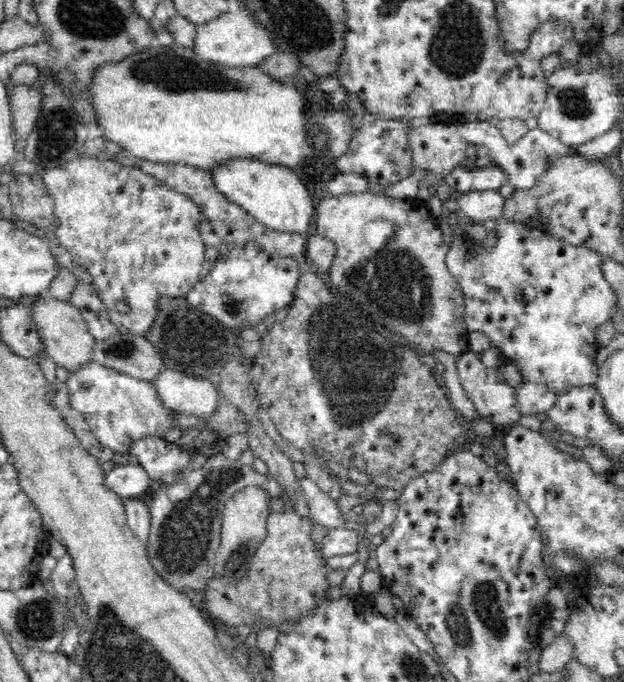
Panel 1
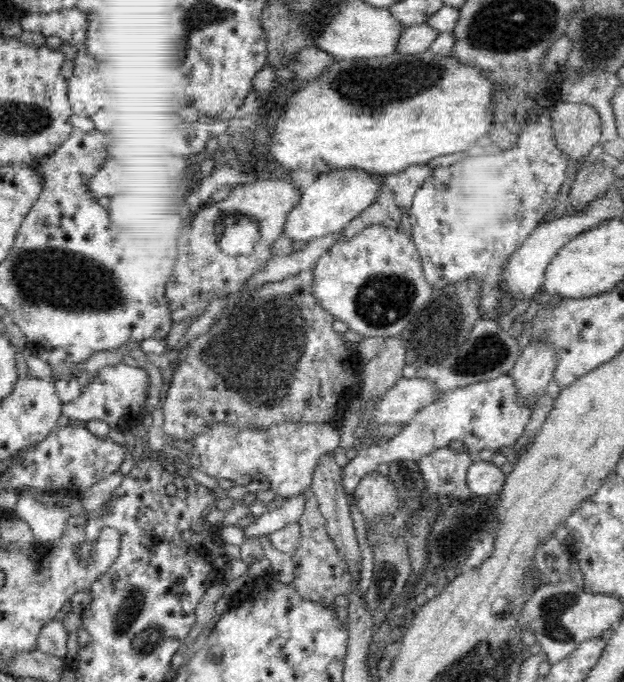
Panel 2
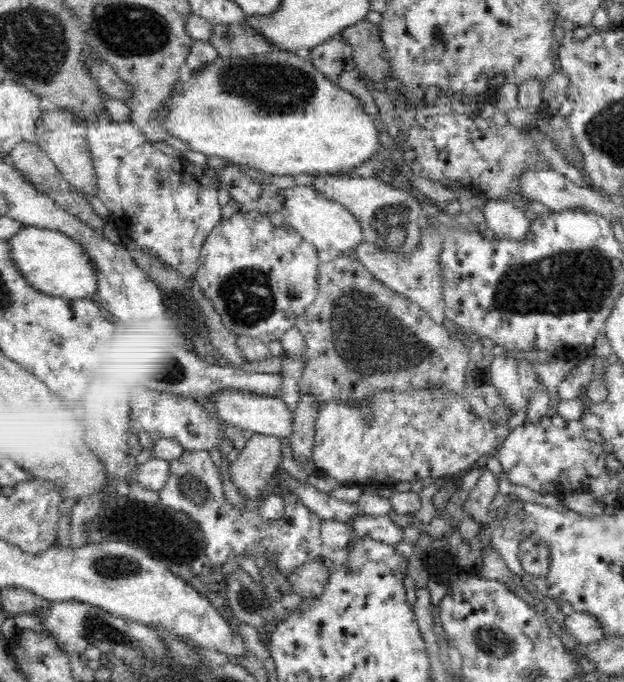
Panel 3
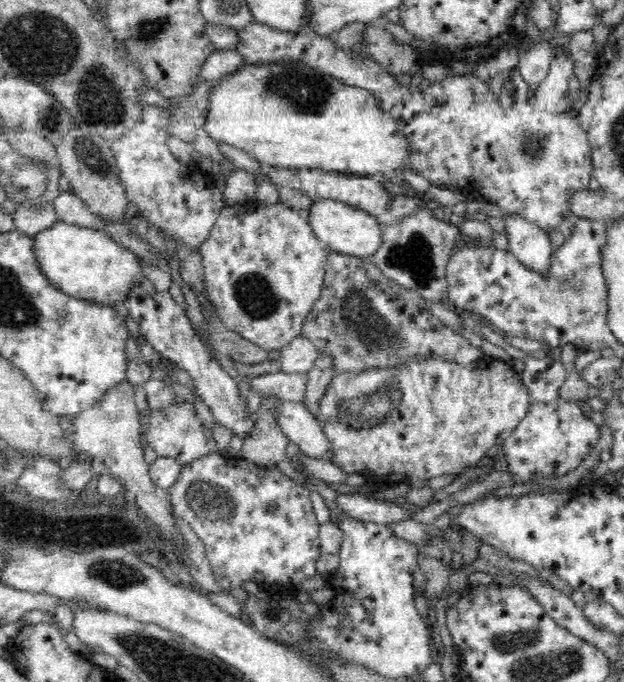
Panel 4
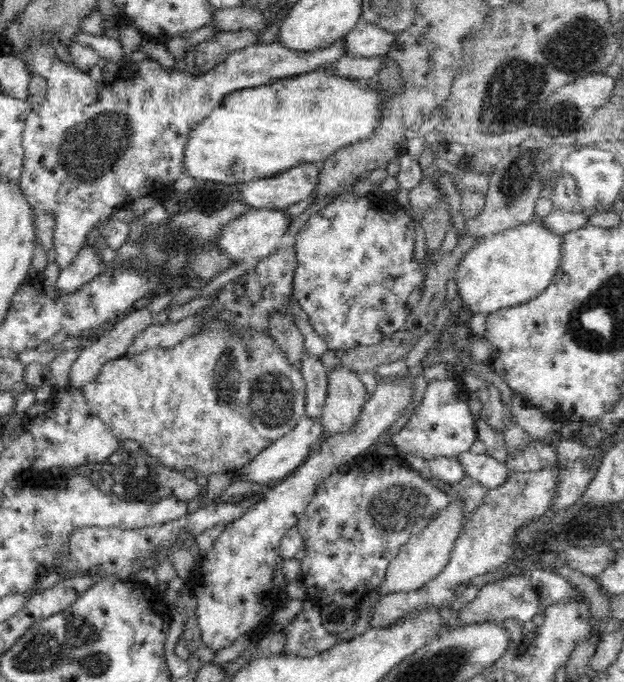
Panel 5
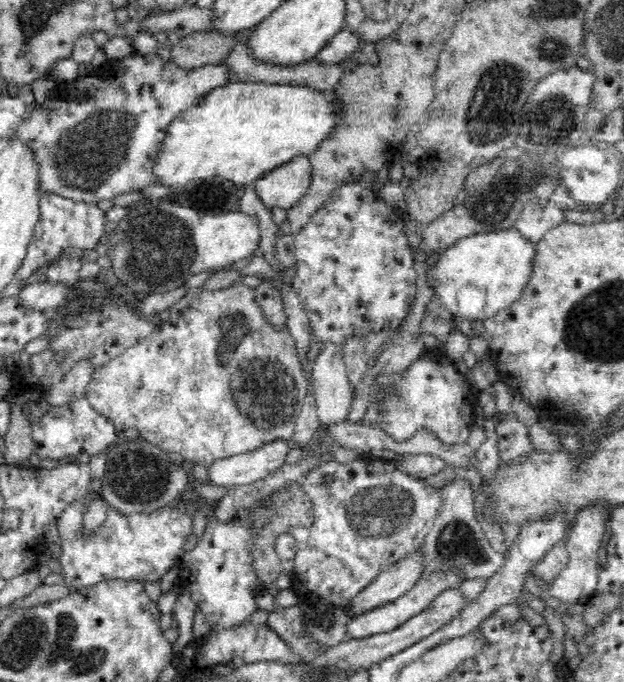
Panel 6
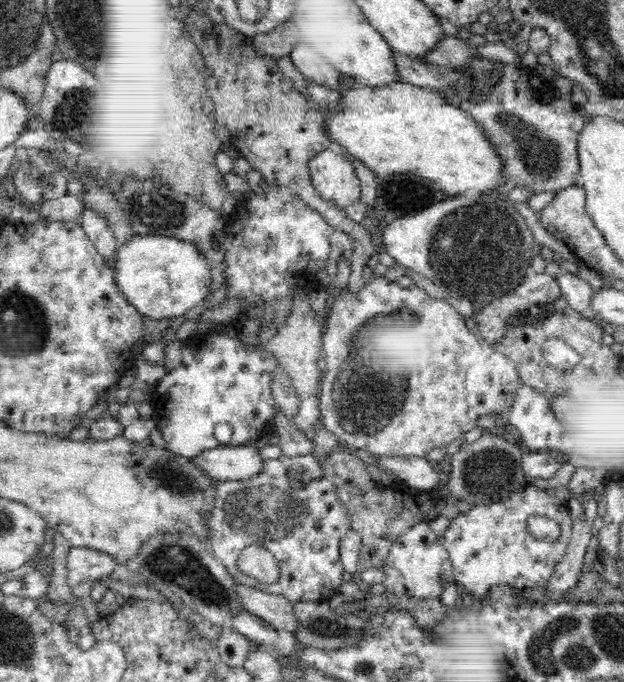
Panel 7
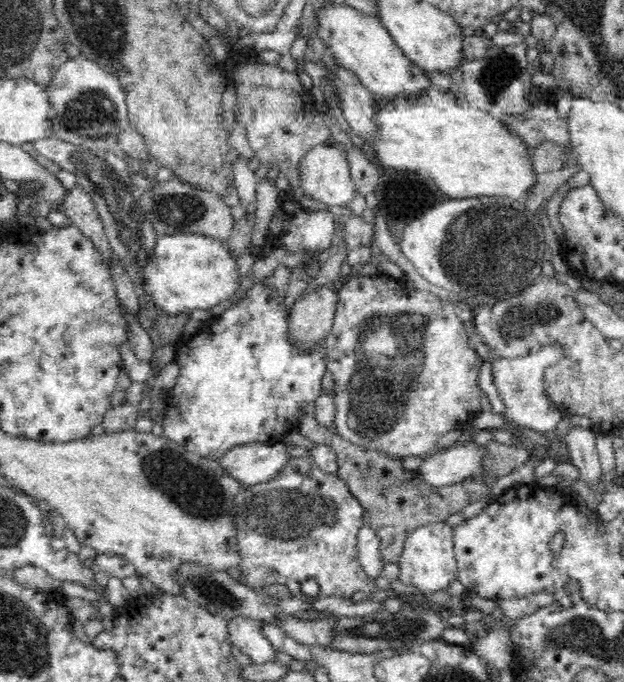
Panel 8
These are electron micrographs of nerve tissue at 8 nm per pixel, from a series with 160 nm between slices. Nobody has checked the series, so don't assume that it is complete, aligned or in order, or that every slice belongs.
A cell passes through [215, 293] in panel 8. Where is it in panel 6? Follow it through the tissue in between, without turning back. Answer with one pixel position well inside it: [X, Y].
[473, 278]

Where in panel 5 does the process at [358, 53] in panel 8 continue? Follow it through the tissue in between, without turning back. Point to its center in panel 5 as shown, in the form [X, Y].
[327, 10]

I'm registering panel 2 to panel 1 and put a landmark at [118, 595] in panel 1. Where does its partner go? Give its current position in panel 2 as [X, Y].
[505, 595]

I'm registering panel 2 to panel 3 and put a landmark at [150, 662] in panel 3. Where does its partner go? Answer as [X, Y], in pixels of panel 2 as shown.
[473, 662]

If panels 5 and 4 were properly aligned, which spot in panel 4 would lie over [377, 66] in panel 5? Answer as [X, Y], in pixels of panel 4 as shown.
[246, 66]

